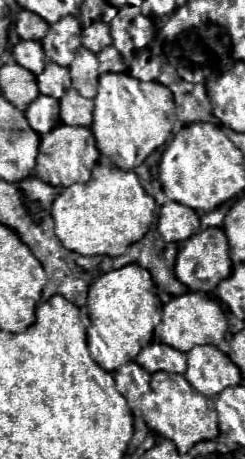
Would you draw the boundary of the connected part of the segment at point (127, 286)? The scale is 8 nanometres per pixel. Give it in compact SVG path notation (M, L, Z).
M133 264L103 274L89 288L87 306L91 316L87 330L91 360L109 372L119 370L127 362L135 362L139 350L151 344L153 328L161 322L161 300L155 294L153 278L145 268Z

